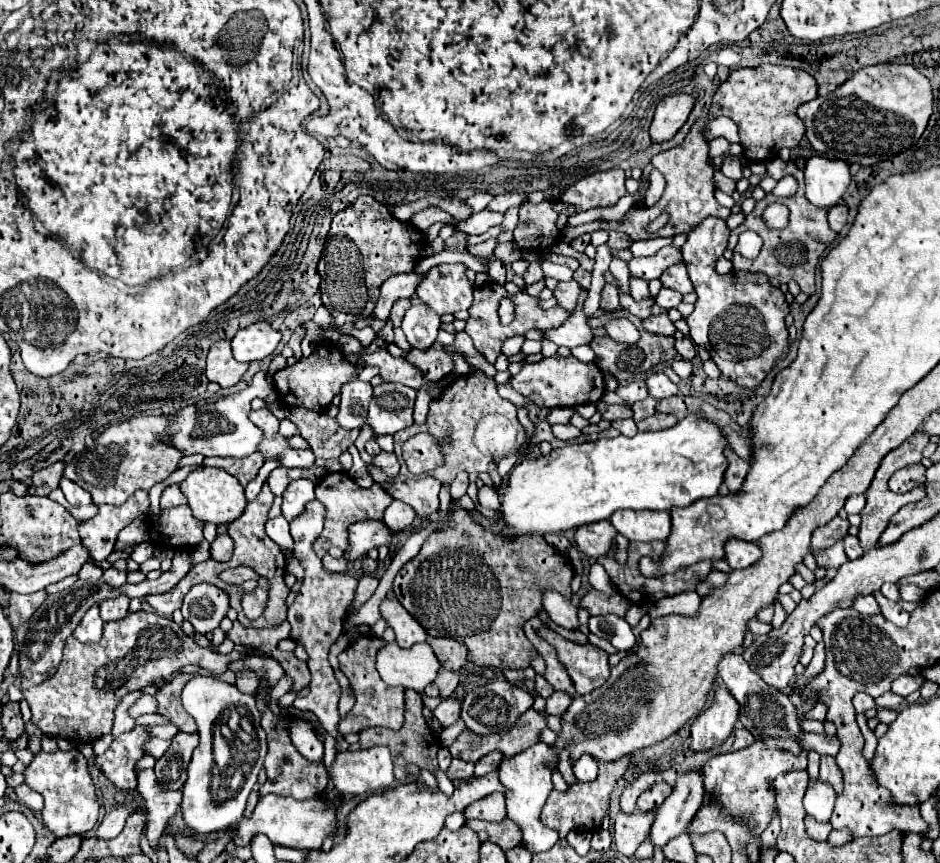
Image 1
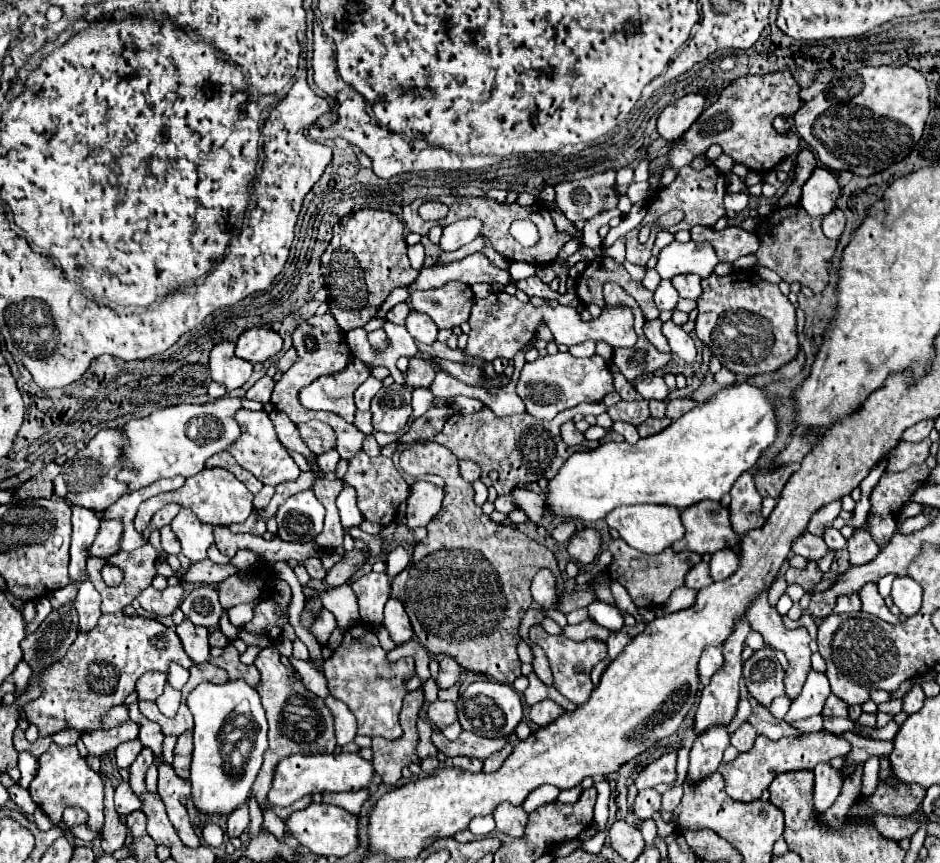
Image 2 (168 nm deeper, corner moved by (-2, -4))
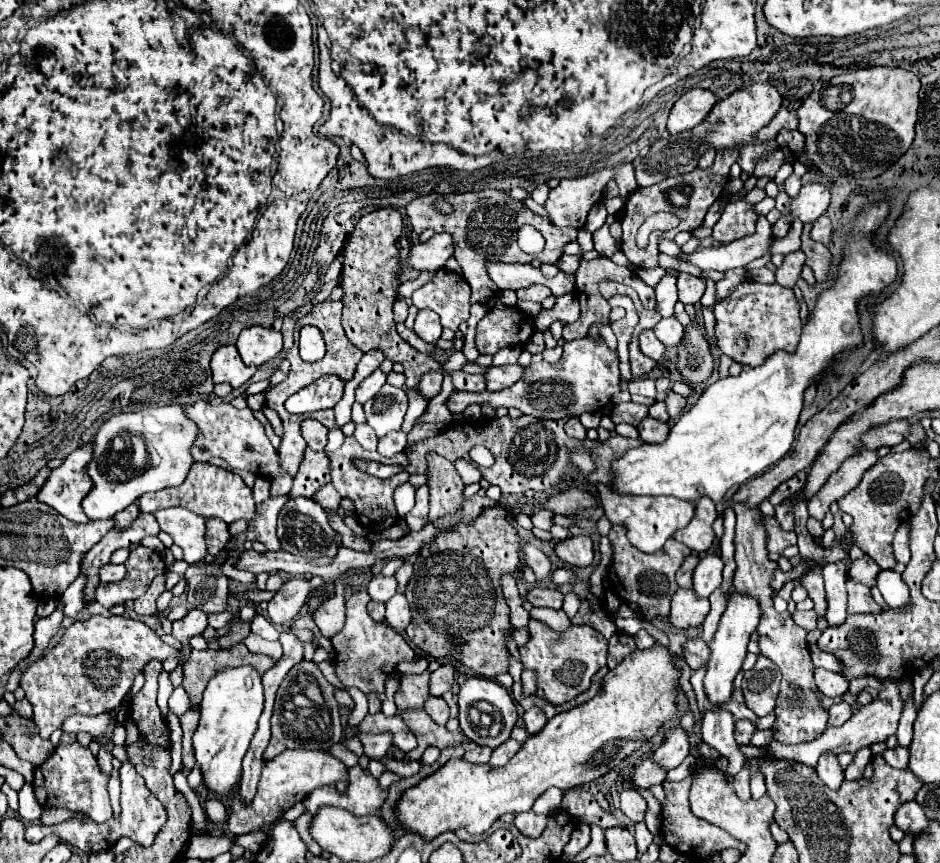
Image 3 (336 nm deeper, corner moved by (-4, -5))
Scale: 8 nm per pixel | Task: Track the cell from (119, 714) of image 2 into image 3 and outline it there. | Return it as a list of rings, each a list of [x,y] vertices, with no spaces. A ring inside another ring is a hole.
[[[105,712],[99,716],[71,716],[63,722],[63,732],[89,732],[93,738],[103,736],[113,722],[113,712]]]

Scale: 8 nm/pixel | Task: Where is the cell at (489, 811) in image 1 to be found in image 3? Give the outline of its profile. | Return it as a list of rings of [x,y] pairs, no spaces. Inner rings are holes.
[[[533,810],[531,812],[523,812],[523,814],[517,814],[513,824],[517,826],[517,830],[527,836],[527,838],[537,838],[545,824],[547,824],[547,816],[541,816],[541,814],[535,814]]]

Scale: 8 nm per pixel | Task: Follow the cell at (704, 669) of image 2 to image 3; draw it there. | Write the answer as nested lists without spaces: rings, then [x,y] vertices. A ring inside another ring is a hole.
[[[691,638],[683,644],[683,658],[685,662],[689,664],[691,670],[699,670],[699,668],[705,668],[707,662],[709,662],[709,656],[711,656],[711,648],[707,642],[703,642],[701,638]]]

